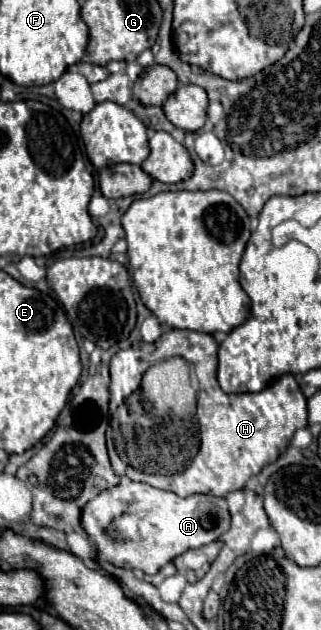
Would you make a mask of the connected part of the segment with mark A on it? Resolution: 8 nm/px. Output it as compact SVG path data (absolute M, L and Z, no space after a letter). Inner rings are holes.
M122 476L118 486L100 492L84 506L82 526L90 540L94 540L98 554L110 564L120 568L138 568L144 574L156 574L164 564L172 562L182 552L218 540L230 528L230 514L224 498L216 500L208 494L180 498L174 492L158 490L142 482L132 482L127 476ZM108 526L114 538L106 532Z

